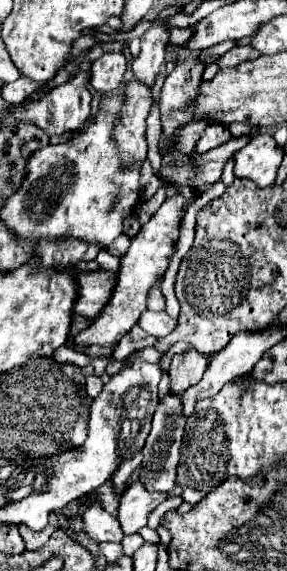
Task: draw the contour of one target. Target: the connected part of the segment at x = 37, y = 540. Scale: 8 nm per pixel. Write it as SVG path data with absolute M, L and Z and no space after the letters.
M50 514L50 522L46 524L46 528L44 530L30 530L30 528L26 528L26 526L20 526L20 534L22 534L22 538L24 538L24 542L26 542L26 550L38 550L38 548L42 548L46 542L48 542L48 538L56 532L56 528L58 528L58 518L56 518L56 514Z

